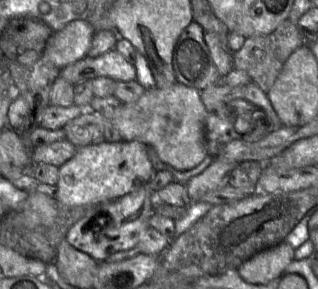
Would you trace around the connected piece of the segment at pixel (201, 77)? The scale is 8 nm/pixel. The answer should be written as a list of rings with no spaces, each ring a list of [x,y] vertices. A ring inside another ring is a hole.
[[[195,21],[178,37],[173,50],[172,65],[176,82],[200,91],[221,82],[221,75],[204,40],[204,30]]]

